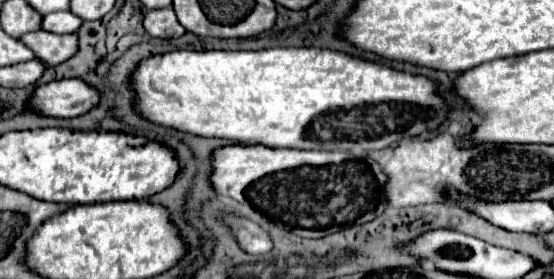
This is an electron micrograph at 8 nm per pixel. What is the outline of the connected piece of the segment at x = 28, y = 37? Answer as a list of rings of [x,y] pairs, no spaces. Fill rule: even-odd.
[[[39,29],[33,33],[25,33],[21,37],[21,41],[25,45],[29,45],[29,49],[33,49],[33,53],[35,53],[35,59],[39,59],[47,67],[55,67],[77,53],[77,35],[75,33],[55,35],[55,33],[47,33],[47,31]]]

